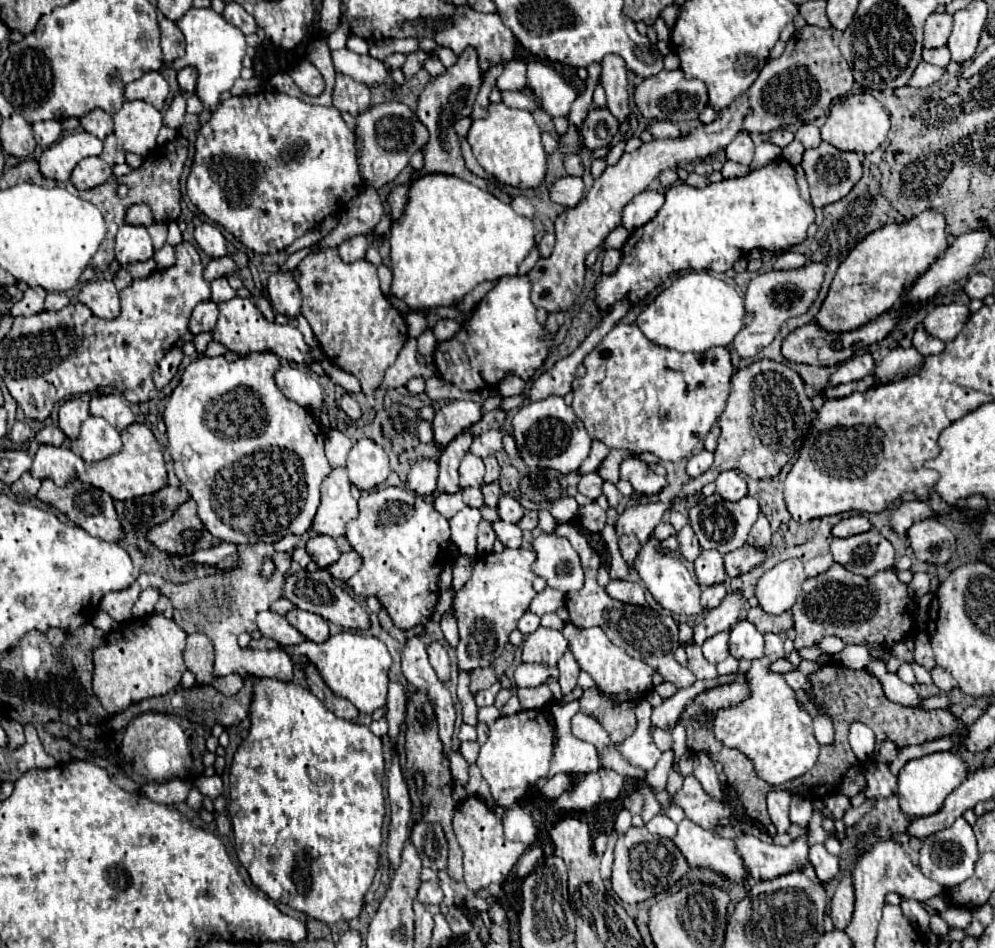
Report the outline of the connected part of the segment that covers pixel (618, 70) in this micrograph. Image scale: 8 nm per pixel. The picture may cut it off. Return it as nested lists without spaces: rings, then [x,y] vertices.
[[[607,54],[601,62],[601,84],[607,94],[607,108],[611,114],[623,122],[629,120],[629,82],[627,82],[627,68],[623,58],[615,54]]]

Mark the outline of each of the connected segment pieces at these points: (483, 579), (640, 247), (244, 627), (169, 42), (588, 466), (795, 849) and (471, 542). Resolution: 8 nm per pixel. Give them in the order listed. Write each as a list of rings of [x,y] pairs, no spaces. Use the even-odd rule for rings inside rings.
[[[505,548],[501,554],[481,556],[475,566],[469,582],[455,592],[451,610],[459,624],[459,646],[457,646],[457,664],[459,670],[471,672],[475,668],[487,668],[503,652],[509,634],[517,628],[519,618],[527,612],[531,600],[535,598],[531,564],[535,554],[523,548]]]
[[[777,158],[771,164],[751,170],[747,176],[721,180],[717,184],[707,184],[705,188],[693,188],[685,182],[679,182],[665,192],[665,204],[653,220],[645,226],[639,226],[631,232],[627,242],[621,248],[621,264],[613,274],[603,274],[595,282],[595,304],[599,310],[609,312],[615,302],[629,300],[641,302],[651,290],[661,284],[661,278],[669,278],[679,270],[713,270],[725,272],[733,268],[735,260],[749,254],[753,248],[763,248],[769,252],[787,250],[795,244],[801,244],[807,238],[807,226],[815,222],[815,212],[809,202],[799,194],[795,180],[795,170],[785,158]]]
[[[253,544],[247,546],[245,550],[239,550],[239,564],[235,570],[227,574],[215,574],[215,576],[205,576],[205,578],[195,578],[187,584],[171,584],[165,582],[161,576],[155,574],[141,574],[137,582],[121,592],[109,592],[103,596],[103,612],[107,612],[113,620],[125,622],[129,620],[131,608],[135,600],[139,598],[139,592],[153,586],[157,588],[163,596],[167,596],[175,604],[175,624],[185,630],[187,634],[201,632],[205,634],[215,648],[215,664],[213,664],[213,676],[221,678],[227,674],[255,674],[261,678],[277,678],[283,682],[289,682],[293,678],[293,664],[291,658],[285,650],[279,648],[277,658],[271,658],[269,650],[251,650],[251,648],[239,648],[237,636],[241,632],[253,632],[257,630],[255,616],[261,610],[269,610],[269,606],[281,598],[281,586],[285,580],[285,574],[289,570],[291,558],[283,552],[275,552],[271,544]],[[265,560],[271,560],[275,564],[275,572],[265,578],[261,576],[261,564]]]
[[[159,16],[159,28],[161,28],[161,48],[165,54],[165,62],[181,58],[185,54],[183,32],[177,28],[175,22],[167,20],[165,16]]]
[[[595,440],[595,442],[593,442],[593,448],[591,448],[591,454],[589,454],[589,458],[581,464],[581,470],[579,470],[579,472],[581,472],[581,474],[587,474],[587,472],[597,470],[607,456],[609,456],[609,448],[607,448],[603,442]]]
[[[807,834],[795,838],[787,846],[767,844],[755,836],[741,836],[737,838],[737,850],[749,874],[757,880],[771,880],[801,870],[801,866],[809,864]]]
[[[465,506],[459,510],[451,520],[451,540],[459,548],[461,554],[465,556],[475,556],[477,554],[477,533],[479,522],[483,520],[479,508],[469,508]]]

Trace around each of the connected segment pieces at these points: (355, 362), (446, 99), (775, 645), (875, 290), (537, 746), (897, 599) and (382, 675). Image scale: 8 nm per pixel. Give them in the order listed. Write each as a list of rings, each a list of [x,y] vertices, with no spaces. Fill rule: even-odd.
[[[319,248],[319,250],[307,254],[297,264],[295,270],[299,270],[297,272],[297,286],[299,286],[301,296],[303,296],[301,314],[311,324],[323,352],[327,354],[327,358],[335,366],[339,366],[341,370],[351,372],[351,374],[355,374],[359,378],[363,394],[373,394],[379,388],[379,384],[381,384],[381,380],[385,376],[385,370],[395,362],[399,350],[403,348],[403,344],[407,340],[405,318],[383,296],[383,292],[379,288],[377,268],[373,264],[365,262],[365,260],[345,264],[339,258],[337,248]]]
[[[463,50],[463,54],[459,56],[459,60],[455,62],[455,66],[451,66],[445,74],[437,76],[435,80],[431,80],[423,94],[419,96],[419,104],[417,104],[417,118],[425,124],[425,128],[429,130],[429,142],[427,146],[423,146],[423,168],[413,172],[413,180],[425,174],[451,174],[457,178],[463,178],[475,186],[479,186],[481,190],[489,190],[495,196],[499,196],[503,202],[511,202],[511,196],[499,188],[497,184],[479,178],[475,174],[471,174],[465,166],[463,154],[461,154],[461,144],[459,144],[459,136],[455,134],[453,124],[465,116],[471,116],[473,110],[473,102],[475,96],[481,88],[481,70],[479,70],[479,58],[475,54],[475,50]]]
[[[767,632],[765,644],[769,644],[769,652],[753,660],[751,670],[747,672],[747,682],[751,686],[749,698],[745,698],[741,704],[733,708],[719,710],[715,716],[715,736],[729,748],[741,750],[745,756],[749,756],[759,772],[759,776],[769,782],[771,786],[785,784],[787,780],[793,780],[807,770],[813,768],[819,756],[819,742],[813,736],[813,720],[811,716],[797,704],[795,692],[789,684],[785,684],[781,674],[769,672],[769,664],[777,658],[785,658],[783,642],[777,634]]]
[[[933,210],[921,212],[909,222],[887,224],[871,232],[841,262],[829,294],[815,314],[817,326],[827,332],[849,332],[885,314],[901,302],[903,288],[925,272],[947,246],[949,240],[945,234],[945,218]]]
[[[521,710],[513,716],[501,716],[489,726],[489,738],[481,746],[477,766],[491,788],[495,802],[503,808],[525,800],[533,792],[533,784],[549,772],[553,760],[553,724],[539,710]]]
[[[833,564],[827,572],[807,578],[803,592],[791,608],[795,622],[795,648],[813,646],[823,636],[833,634],[847,644],[865,644],[867,648],[893,648],[903,640],[915,620],[915,602],[909,596],[907,584],[903,584],[895,570],[883,570],[871,578],[851,574],[841,564]]]
[[[339,632],[329,636],[323,644],[309,644],[309,640],[294,646],[281,646],[289,654],[305,654],[321,672],[325,684],[337,694],[353,702],[359,712],[371,714],[375,708],[386,706],[389,684],[389,666],[391,654],[387,646],[375,636],[365,636],[357,632]]]

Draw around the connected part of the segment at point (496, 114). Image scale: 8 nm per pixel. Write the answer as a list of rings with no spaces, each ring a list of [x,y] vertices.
[[[503,102],[489,106],[489,116],[473,120],[467,140],[473,148],[477,162],[495,176],[501,184],[511,188],[537,188],[545,182],[547,154],[541,144],[541,130],[527,110],[507,108]]]

